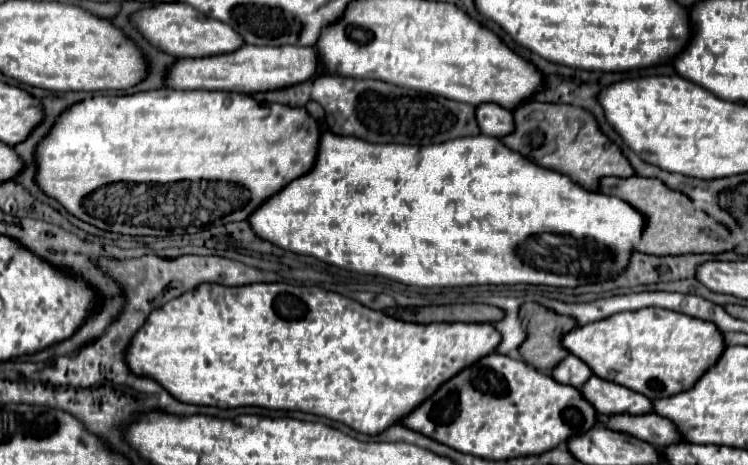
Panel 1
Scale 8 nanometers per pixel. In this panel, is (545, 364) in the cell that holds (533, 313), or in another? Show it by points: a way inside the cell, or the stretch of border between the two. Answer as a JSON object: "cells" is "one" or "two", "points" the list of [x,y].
{"cells":"one","points":[[538,339]]}

